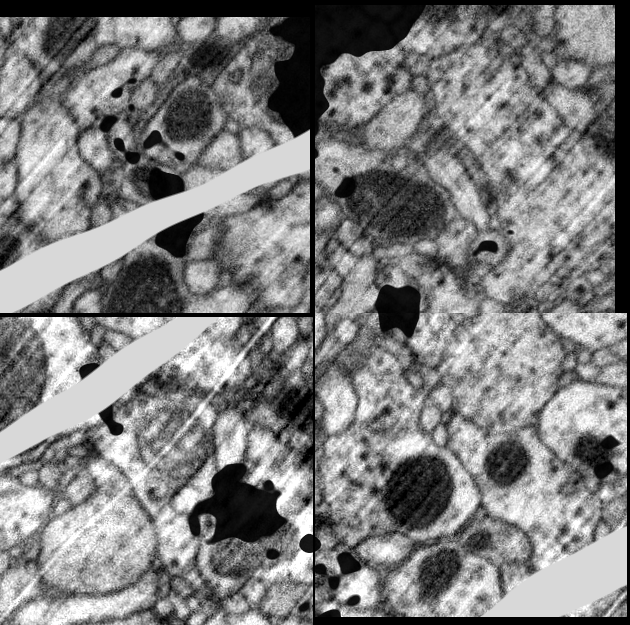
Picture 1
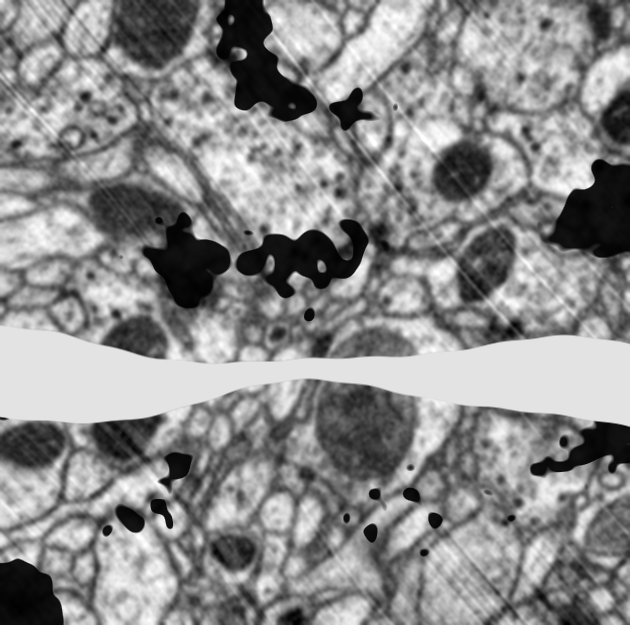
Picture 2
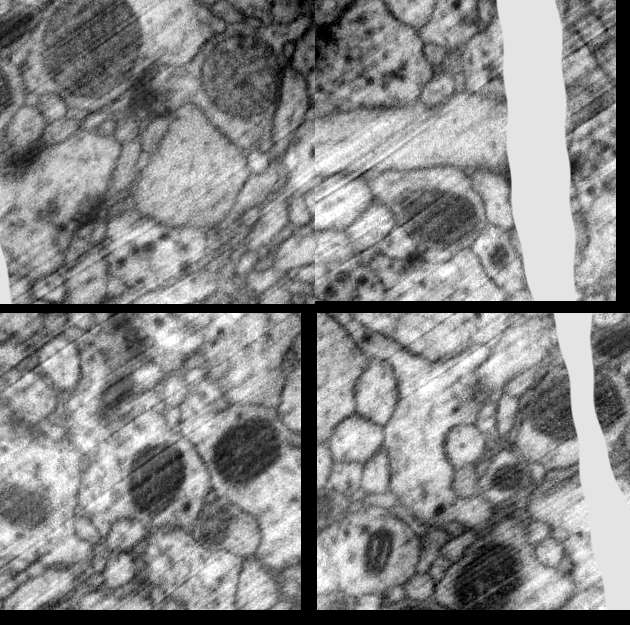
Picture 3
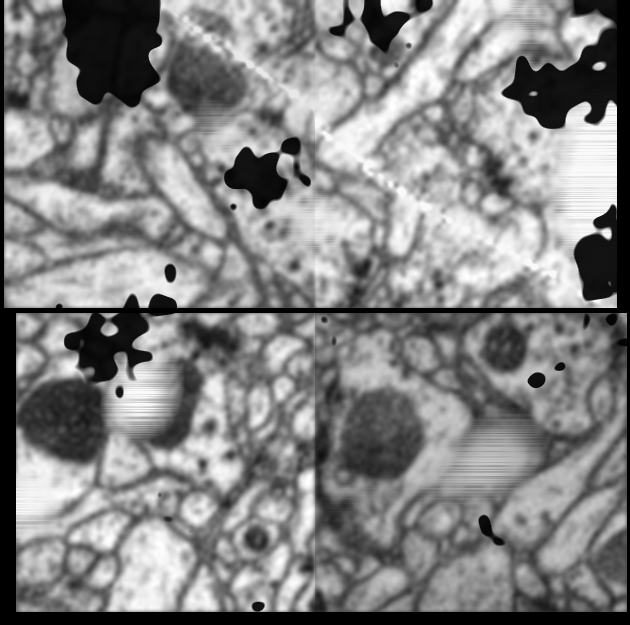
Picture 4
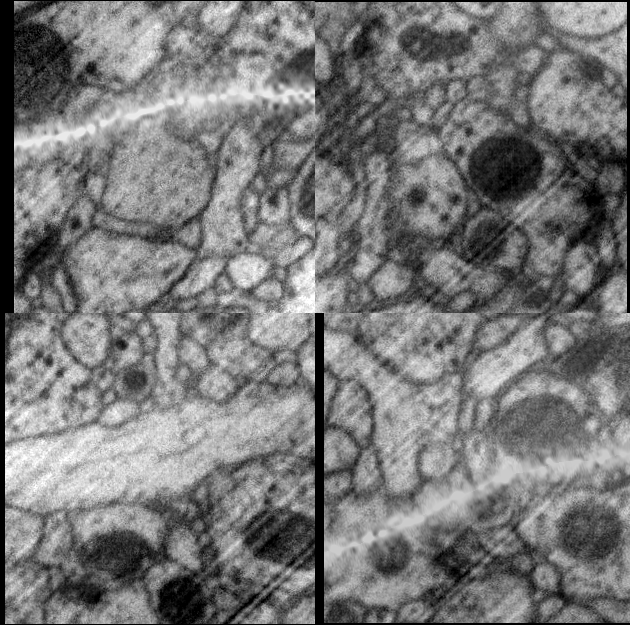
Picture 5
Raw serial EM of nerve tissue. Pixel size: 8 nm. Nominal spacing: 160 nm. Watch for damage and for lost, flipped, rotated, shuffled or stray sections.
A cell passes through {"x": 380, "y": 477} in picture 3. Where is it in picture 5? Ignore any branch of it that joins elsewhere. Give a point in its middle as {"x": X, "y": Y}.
{"x": 368, "y": 475}

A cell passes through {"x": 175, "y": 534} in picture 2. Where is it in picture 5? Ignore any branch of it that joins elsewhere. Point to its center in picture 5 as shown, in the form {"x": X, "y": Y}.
{"x": 439, "y": 460}

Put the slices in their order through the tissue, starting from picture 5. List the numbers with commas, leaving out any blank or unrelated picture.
5, 3, 1, 2, 4

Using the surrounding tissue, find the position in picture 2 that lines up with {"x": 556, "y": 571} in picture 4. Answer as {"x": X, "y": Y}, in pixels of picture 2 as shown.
{"x": 553, "y": 548}

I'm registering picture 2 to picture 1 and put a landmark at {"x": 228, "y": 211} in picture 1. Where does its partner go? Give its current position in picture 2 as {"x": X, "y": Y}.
{"x": 291, "y": 554}

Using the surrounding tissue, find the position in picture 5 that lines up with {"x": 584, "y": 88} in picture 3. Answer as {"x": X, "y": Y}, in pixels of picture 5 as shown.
{"x": 209, "y": 428}

